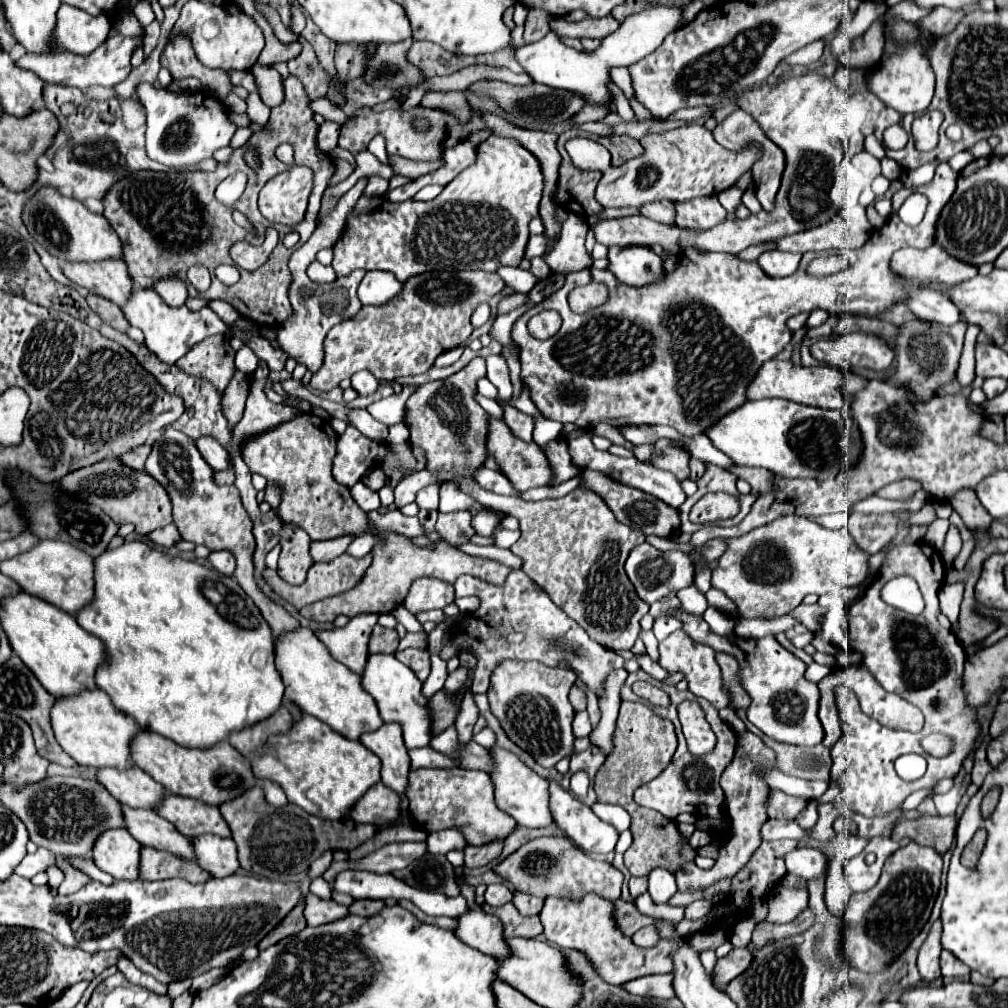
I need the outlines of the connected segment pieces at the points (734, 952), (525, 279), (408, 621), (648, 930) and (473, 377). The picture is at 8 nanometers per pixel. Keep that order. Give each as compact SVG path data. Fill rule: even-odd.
M732 948L728 956L716 960L714 982L720 986L726 986L726 982L730 982L738 974L742 974L742 970L746 970L746 966L750 964L750 958L752 958L752 954L748 954L746 948Z
M510 266L498 268L498 274L504 282L508 282L510 288L514 288L518 292L530 292L540 282L540 278L536 278L534 274L520 270L520 268L510 268Z
M402 604L396 608L396 610L392 610L392 616L408 630L408 632L422 632L422 624L416 620L416 616L414 614L410 614Z
M646 926L646 928L640 928L634 936L632 936L632 942L640 948L654 948L658 944L658 932L654 930L654 926Z
M476 356L466 368L456 372L454 376L446 380L436 380L420 386L406 402L404 408L404 424L410 430L410 442L416 446L422 446L426 450L428 458L428 470L440 472L440 470L456 470L462 476L470 476L472 470L480 468L484 460L488 458L486 454L486 412L478 406L474 400L474 390L476 390L476 380L486 376L486 360Z

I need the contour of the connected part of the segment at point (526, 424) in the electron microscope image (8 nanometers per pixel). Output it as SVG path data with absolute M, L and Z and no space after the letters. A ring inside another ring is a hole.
M504 408L504 418L506 418L506 424L510 426L510 430L514 430L514 434L518 434L518 438L530 442L532 440L532 430L534 430L534 424L536 420L528 414L522 414L518 412L516 408Z

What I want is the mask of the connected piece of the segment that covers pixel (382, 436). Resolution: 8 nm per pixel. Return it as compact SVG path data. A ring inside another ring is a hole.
M362 408L352 410L352 412L350 412L350 422L352 422L352 426L356 426L364 436L368 436L368 438L382 443L387 441L388 428L386 428L382 422L374 420L366 410L362 410Z

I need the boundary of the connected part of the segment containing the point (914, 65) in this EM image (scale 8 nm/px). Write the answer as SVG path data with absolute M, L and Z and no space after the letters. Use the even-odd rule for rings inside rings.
M900 48L898 52L900 54L890 52L886 56L886 60L882 58L880 64L874 66L874 74L870 78L870 88L882 102L892 106L900 114L924 112L930 106L930 100L932 100L932 94L934 94L932 66L928 64L928 60L924 58L920 48L906 48L906 50Z

